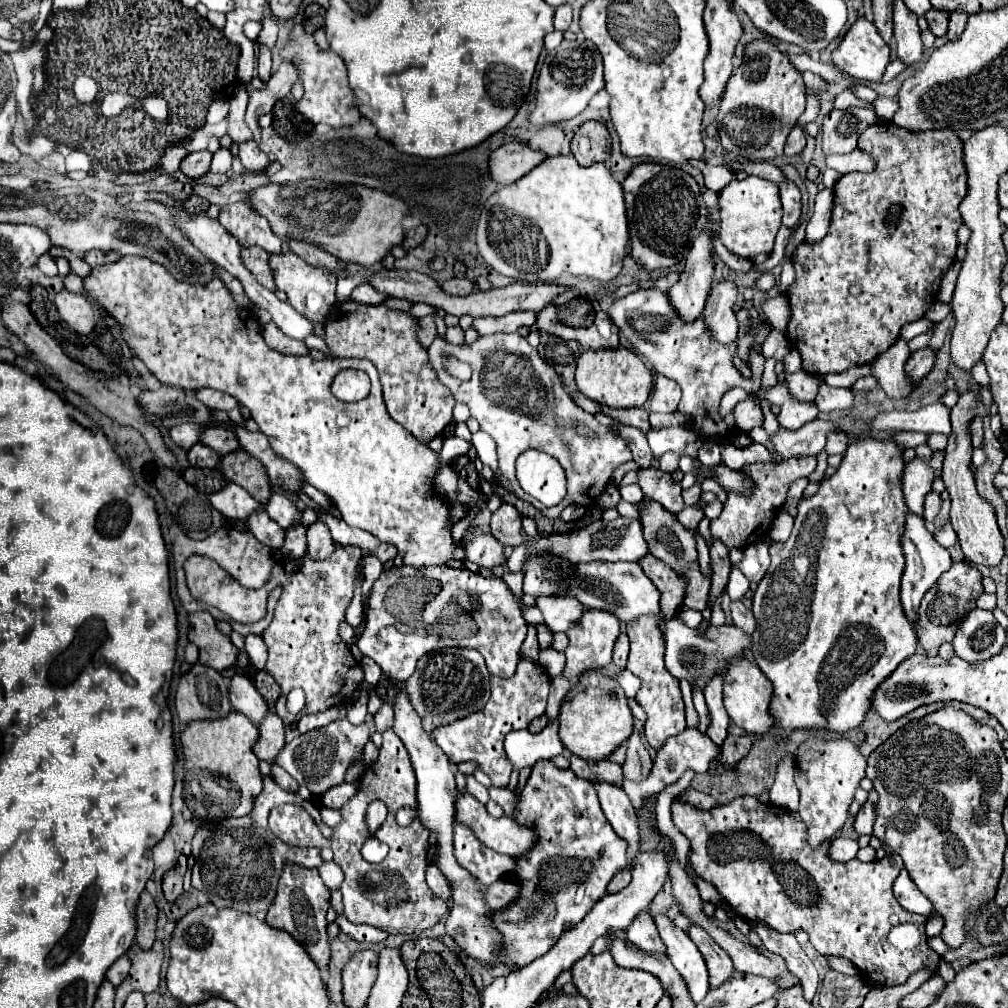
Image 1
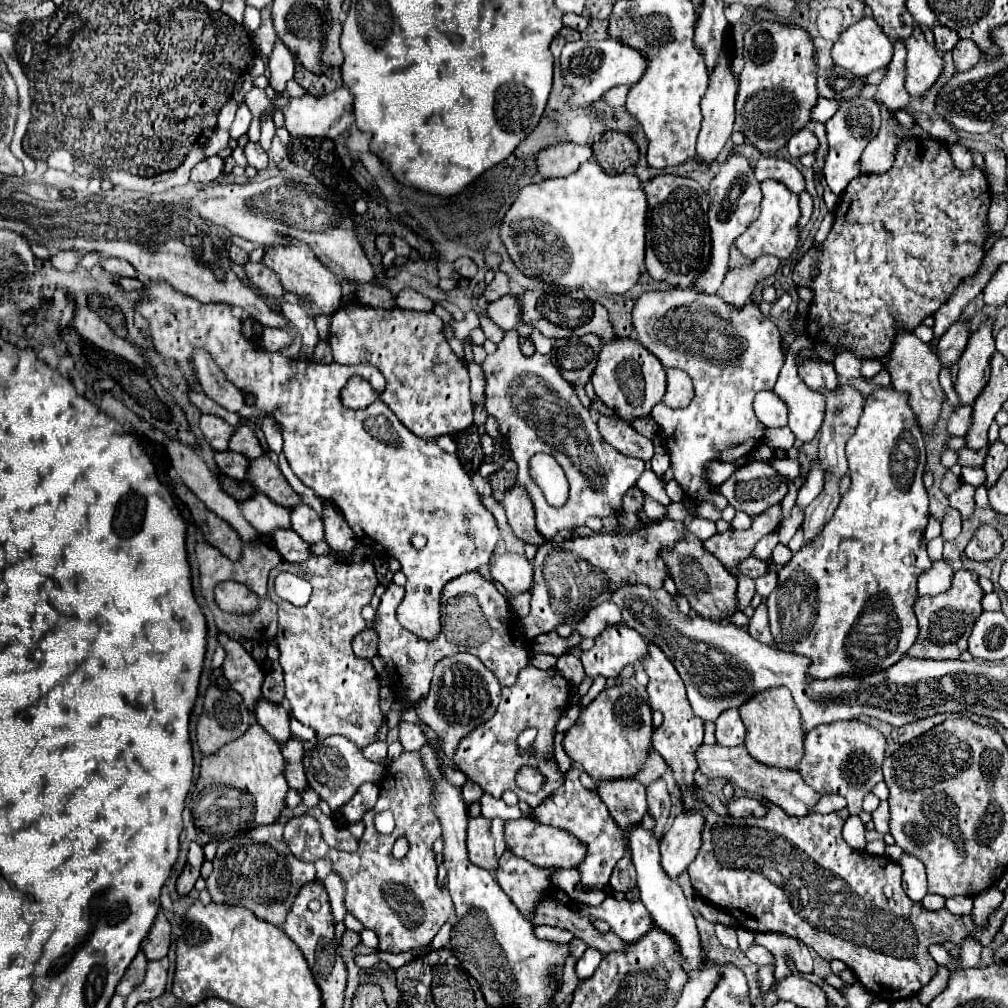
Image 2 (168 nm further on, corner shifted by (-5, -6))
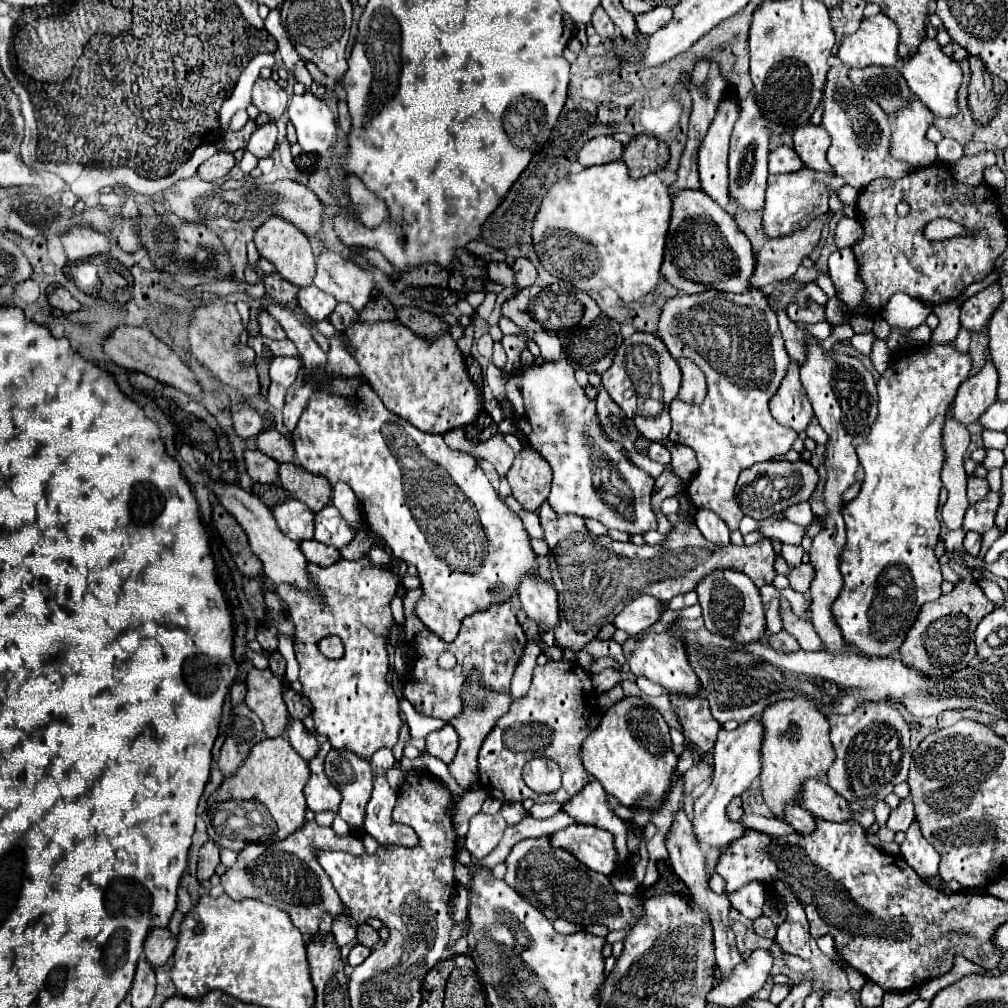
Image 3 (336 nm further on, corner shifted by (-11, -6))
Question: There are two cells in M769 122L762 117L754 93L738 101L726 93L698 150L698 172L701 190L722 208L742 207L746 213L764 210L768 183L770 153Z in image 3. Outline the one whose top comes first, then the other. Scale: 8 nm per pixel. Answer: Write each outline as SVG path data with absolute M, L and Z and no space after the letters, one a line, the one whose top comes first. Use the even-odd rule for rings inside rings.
M751 92L740 101L740 116L731 133L730 149L728 153L728 190L730 203L735 207L742 207L746 213L764 210L768 183L768 156L770 153L769 122L762 117Z
M726 93L720 104L718 104L718 110L715 115L715 119L711 122L711 126L707 131L707 135L701 142L701 146L698 150L698 172L701 190L704 194L713 198L714 202L717 202L722 208L729 210L730 196L728 190L728 153L730 149L731 133L734 130L737 119L740 116L740 101L738 101L735 95Z

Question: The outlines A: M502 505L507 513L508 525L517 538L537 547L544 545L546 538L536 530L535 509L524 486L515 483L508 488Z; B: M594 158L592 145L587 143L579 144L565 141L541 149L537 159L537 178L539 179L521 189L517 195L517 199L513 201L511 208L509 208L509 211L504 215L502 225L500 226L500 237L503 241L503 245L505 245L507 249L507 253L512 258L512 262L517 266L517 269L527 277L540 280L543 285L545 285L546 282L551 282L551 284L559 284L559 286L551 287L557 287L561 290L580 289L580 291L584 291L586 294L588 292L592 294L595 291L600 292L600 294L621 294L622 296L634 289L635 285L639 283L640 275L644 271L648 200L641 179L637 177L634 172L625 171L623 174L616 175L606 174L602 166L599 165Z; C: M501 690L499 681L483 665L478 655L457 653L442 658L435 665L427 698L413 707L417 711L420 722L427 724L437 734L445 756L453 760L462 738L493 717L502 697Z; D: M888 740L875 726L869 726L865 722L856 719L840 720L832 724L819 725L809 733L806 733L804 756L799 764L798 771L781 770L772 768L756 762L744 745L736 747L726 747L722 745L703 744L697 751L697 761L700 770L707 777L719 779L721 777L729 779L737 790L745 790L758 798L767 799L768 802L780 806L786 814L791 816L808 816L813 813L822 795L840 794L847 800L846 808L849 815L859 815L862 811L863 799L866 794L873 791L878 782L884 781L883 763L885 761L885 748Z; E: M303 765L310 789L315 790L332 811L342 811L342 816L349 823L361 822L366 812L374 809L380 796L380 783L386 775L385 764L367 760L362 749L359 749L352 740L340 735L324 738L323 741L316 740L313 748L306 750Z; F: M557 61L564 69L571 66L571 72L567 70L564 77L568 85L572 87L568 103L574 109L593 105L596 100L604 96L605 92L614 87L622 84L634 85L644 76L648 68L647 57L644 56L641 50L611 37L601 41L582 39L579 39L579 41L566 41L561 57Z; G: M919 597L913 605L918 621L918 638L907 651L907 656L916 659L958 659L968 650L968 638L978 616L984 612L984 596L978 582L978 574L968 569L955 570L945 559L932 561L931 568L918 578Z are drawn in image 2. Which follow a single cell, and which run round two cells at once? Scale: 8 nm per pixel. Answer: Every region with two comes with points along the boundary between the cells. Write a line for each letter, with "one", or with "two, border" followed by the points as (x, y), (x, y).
A: one
B: two, border (593, 159), (585, 161), (567, 175), (539, 178)
C: one
D: two, border (798, 770), (802, 779), (821, 795)
E: two, border (379, 785), (374, 782), (364, 783), (344, 804), (342, 810)
F: one
G: two, border (955, 570), (947, 589), (934, 595), (928, 594), (919, 597)

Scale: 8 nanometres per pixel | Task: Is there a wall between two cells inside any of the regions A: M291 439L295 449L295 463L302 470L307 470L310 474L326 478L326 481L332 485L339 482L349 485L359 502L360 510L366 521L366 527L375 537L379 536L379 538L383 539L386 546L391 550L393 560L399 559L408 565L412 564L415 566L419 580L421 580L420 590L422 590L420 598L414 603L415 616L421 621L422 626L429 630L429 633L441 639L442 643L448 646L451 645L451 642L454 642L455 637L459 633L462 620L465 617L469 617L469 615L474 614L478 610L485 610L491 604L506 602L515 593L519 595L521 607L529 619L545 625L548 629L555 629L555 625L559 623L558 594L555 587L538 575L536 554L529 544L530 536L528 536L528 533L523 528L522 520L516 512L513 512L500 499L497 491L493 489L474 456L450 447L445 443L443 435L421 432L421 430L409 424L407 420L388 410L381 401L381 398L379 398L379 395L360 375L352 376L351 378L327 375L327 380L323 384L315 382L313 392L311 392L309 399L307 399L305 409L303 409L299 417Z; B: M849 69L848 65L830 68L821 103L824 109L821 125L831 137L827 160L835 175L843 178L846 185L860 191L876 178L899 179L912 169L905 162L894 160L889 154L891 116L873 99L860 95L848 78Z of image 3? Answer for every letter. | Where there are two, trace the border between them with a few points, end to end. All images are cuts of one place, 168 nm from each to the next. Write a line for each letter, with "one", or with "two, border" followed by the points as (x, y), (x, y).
A: two, border (537, 575), (525, 575), (518, 582), (516, 592)
B: one

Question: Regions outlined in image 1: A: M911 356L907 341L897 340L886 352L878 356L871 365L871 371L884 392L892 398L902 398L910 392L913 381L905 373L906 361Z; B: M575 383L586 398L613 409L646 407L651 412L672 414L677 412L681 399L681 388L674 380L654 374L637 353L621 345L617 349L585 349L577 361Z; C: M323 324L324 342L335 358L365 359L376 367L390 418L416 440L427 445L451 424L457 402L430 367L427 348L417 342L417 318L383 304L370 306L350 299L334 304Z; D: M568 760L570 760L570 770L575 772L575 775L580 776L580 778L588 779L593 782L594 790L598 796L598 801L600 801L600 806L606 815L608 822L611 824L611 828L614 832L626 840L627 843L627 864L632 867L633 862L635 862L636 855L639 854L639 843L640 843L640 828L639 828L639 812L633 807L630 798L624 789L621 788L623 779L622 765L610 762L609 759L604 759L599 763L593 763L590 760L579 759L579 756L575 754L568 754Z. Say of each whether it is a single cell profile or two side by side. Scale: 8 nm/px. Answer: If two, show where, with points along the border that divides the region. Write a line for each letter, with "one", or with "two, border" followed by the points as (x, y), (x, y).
A: one
B: two, border (654, 374), (650, 394), (645, 403), (646, 406)
C: one
D: two, border (594, 784), (597, 781), (602, 781), (612, 782), (620, 786)

